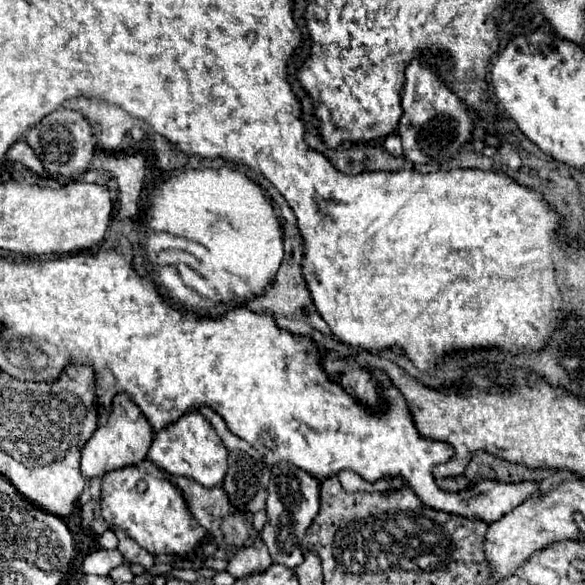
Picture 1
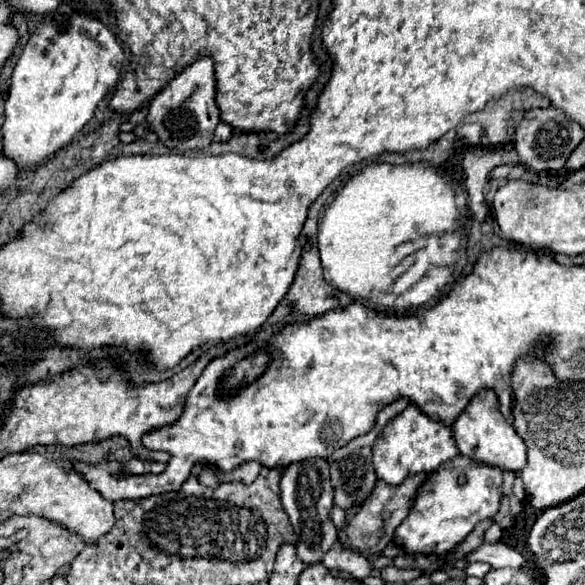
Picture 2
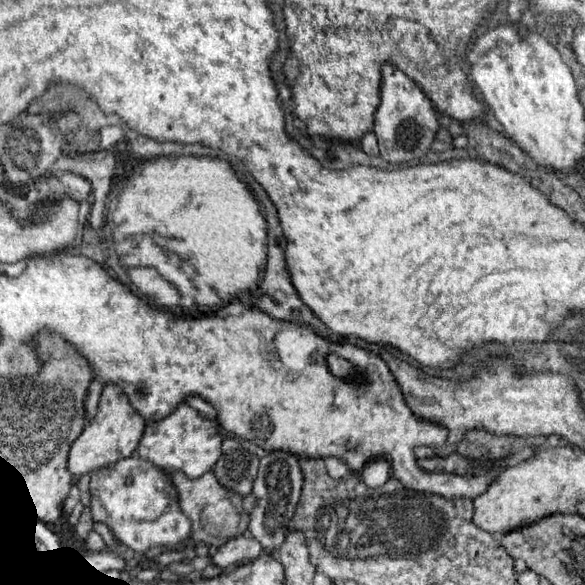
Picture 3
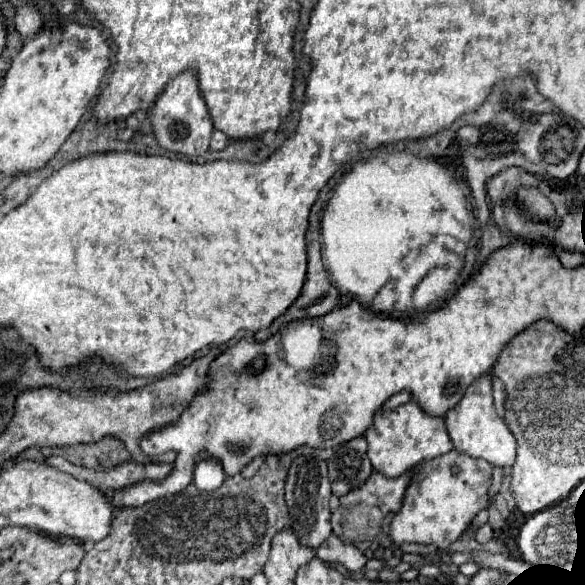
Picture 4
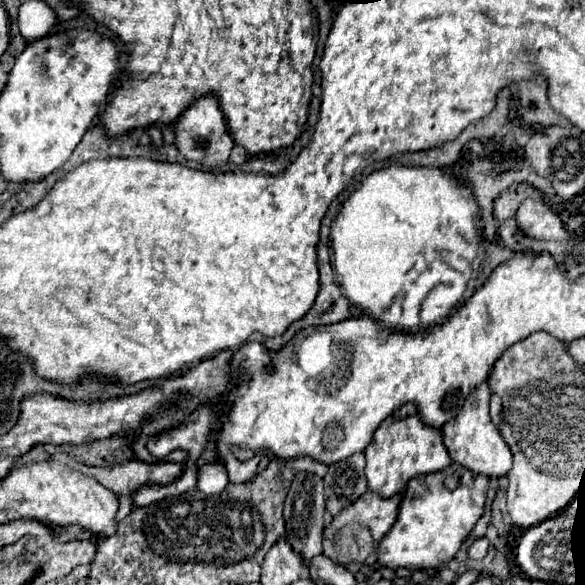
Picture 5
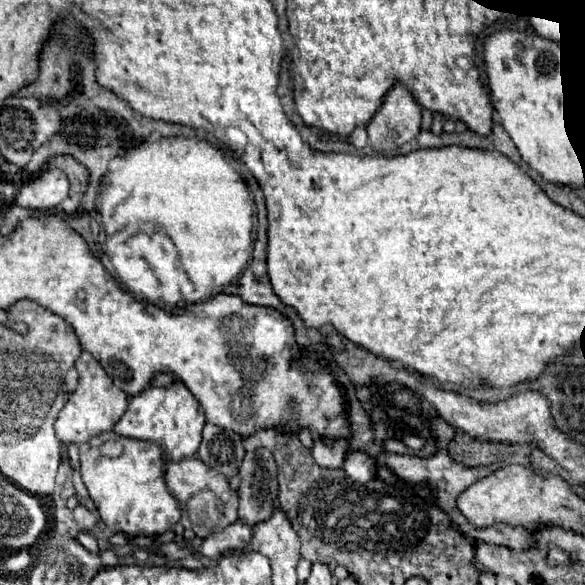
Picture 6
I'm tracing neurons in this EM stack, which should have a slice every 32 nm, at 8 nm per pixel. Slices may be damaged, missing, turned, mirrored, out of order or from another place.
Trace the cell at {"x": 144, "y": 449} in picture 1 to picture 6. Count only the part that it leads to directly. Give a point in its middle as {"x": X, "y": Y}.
{"x": 97, "y": 404}

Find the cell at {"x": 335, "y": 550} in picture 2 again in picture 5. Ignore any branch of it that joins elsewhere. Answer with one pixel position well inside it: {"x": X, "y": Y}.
{"x": 322, "y": 570}

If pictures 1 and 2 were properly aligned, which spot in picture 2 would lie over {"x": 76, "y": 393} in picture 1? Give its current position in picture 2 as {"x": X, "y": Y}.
{"x": 534, "y": 395}

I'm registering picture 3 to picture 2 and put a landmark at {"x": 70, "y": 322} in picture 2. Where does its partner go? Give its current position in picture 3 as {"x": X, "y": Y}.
{"x": 523, "y": 310}

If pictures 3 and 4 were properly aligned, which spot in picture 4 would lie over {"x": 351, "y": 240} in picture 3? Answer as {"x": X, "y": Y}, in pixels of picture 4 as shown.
{"x": 242, "y": 233}

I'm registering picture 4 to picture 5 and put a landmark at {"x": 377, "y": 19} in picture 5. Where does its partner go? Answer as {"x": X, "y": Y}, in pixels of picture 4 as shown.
{"x": 362, "y": 6}

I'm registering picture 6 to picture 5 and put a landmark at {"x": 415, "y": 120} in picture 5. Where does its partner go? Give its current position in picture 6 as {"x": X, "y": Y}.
{"x": 174, "y": 95}

